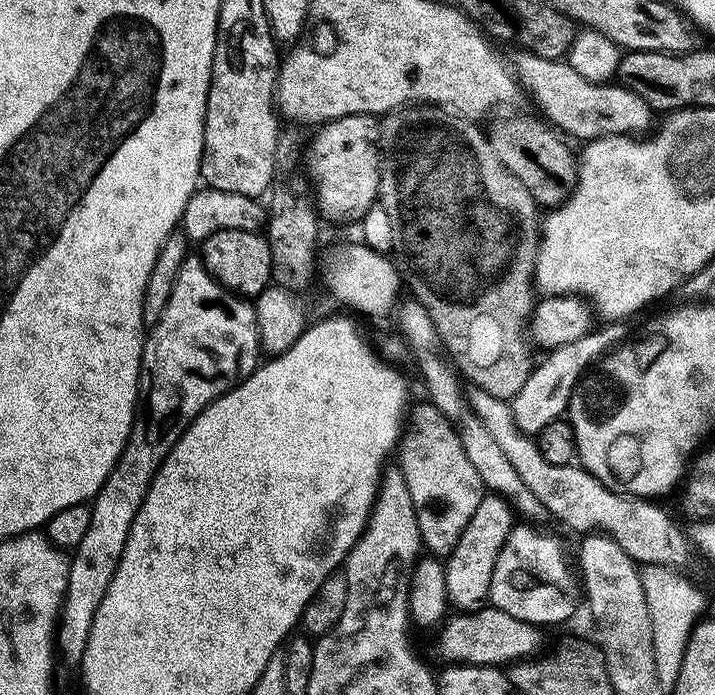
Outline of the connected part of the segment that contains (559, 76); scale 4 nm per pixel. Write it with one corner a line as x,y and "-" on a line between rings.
523,50
517,51
517,53
516,64
514,60
514,71
519,83
527,91
528,88
532,91
533,98
545,112
543,115
565,137
571,138
573,141
587,142
603,136
644,134
653,127
654,109
645,100
638,98
638,94
634,94
634,90
625,88
623,84
590,82
586,78
582,78
582,74
578,74
578,70
574,70
574,66
570,66
567,59
564,58
551,60

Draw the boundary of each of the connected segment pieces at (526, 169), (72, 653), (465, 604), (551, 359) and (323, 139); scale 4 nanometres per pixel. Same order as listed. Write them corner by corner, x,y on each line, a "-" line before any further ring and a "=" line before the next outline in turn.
504,120
490,132
490,139
494,154
498,154
498,162
502,162
502,166
530,190
537,204
551,210
571,198
576,188
578,156
575,151
572,153
573,145
559,131
540,120
=
199,259
185,260
174,282
174,294
170,294
170,302
166,302
166,310
162,310
162,318
158,318
158,322
151,325
144,342
144,353
140,359
138,411
135,420
132,421
128,441
114,470
98,490
96,499
91,501
90,526
87,527
86,534
70,556
68,585
64,595
64,606
60,609
55,639
59,655
63,659
65,656
72,662
79,661
86,650
86,642
90,638
90,626
94,622
98,602
102,602
102,594
106,594
106,586
110,586
110,578
114,578
114,570
122,558
122,550
126,546
126,538
130,534
134,514
138,514
146,498
146,490
150,490
150,482
154,474
160,469
180,435
187,430
190,422
194,422
197,414
207,404
213,404
237,382
256,371
261,356
255,307
245,297
223,288
205,270
=
486,494
482,502
478,502
478,510
474,510
474,518
470,518
470,526
462,530
462,538
458,538
458,546
454,546
451,556
444,564
446,574
446,590
449,601
457,604
460,610
475,610
485,607
490,597
490,582
494,578
494,566
498,562
498,554
514,527
514,508
503,496
=
608,322
603,326
605,328
597,327
582,338
578,338
578,342
566,342
566,346
558,346
557,348
551,349
551,351
545,355
548,357
546,357
541,364
539,361
539,363
533,367
530,378
526,378
526,386
522,386
522,390
518,390
518,394
513,396
510,401
512,405
512,413
516,419
516,425
524,431
524,435
534,438
546,427
547,424
549,424
549,422
561,419
561,417
568,411
568,403
572,397
572,392
575,390
577,384
580,383
585,373
587,373
597,361
607,356
613,348
617,347
617,345
625,339
625,325
623,323
=
375,115
343,116
337,120
330,120
319,129
316,137
311,137
306,148
306,164
308,160
308,176
311,191
314,193
314,203
319,215
328,220
352,220
358,222
377,203
380,195
380,161
382,149
380,147
381,121

